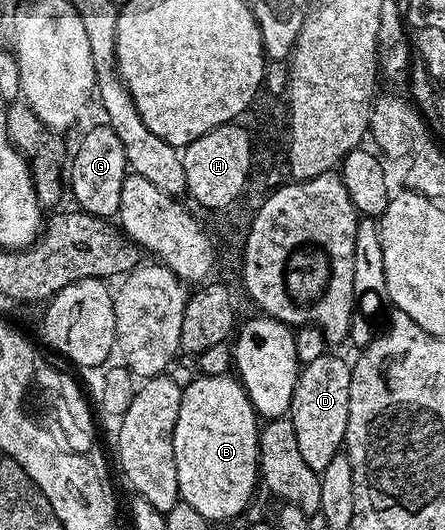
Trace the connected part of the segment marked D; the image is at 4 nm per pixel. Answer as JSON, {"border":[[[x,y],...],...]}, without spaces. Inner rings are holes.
{"border":[[[327,351],[313,363],[301,368],[289,417],[296,430],[296,441],[300,455],[308,467],[322,473],[332,459],[340,453],[345,444],[348,421],[348,395],[351,391],[351,371],[349,360]]]}

